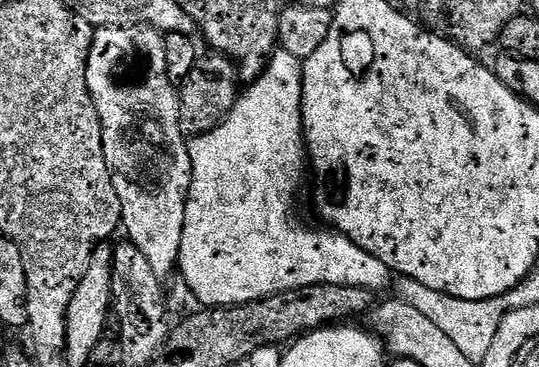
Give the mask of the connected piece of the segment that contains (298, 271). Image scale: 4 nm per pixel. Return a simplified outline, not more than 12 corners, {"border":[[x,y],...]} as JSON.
{"border":[[279,49],[188,139],[201,308],[389,271],[296,219],[304,65]]}

